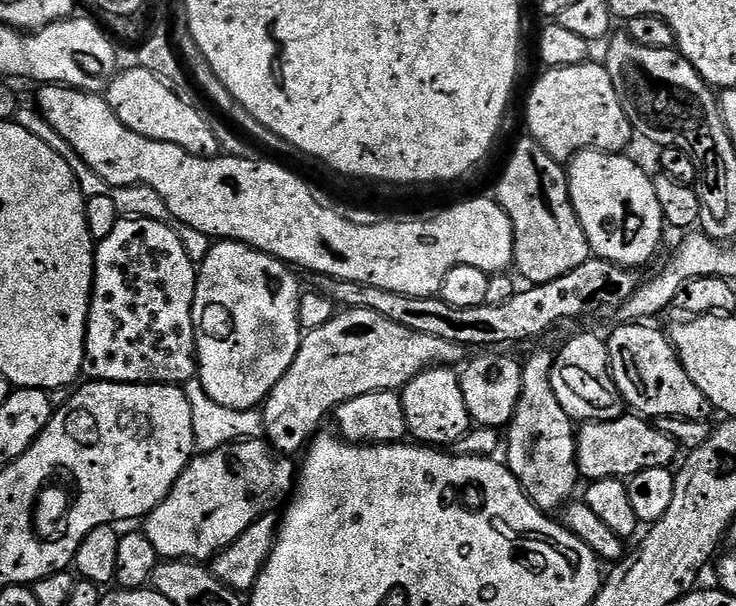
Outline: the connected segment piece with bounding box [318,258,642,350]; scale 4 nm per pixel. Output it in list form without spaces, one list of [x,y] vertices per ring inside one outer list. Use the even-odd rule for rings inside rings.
[[[589,258],[582,262],[582,266],[570,270],[570,274],[554,278],[554,282],[525,287],[525,292],[524,289],[517,290],[514,298],[498,306],[483,304],[469,308],[450,306],[445,300],[435,296],[414,298],[398,294],[394,290],[382,290],[382,286],[370,286],[349,280],[324,278],[319,281],[318,288],[341,309],[374,310],[374,314],[382,314],[382,318],[390,318],[390,322],[406,326],[406,330],[434,334],[434,338],[446,338],[446,342],[454,342],[469,349],[476,348],[472,350],[484,350],[489,346],[520,344],[523,340],[532,340],[563,320],[584,320],[587,316],[614,316],[630,298],[630,294],[638,290],[642,282],[640,274],[639,271],[624,268],[609,260]]]

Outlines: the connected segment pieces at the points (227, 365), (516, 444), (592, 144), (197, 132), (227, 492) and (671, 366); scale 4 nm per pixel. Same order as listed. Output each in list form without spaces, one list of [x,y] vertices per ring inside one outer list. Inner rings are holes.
[[[221,240],[213,243],[211,250],[208,251],[208,257],[203,264],[199,265],[194,306],[192,307],[192,321],[196,327],[196,367],[200,385],[206,390],[206,394],[210,394],[210,398],[214,398],[214,402],[219,402],[221,406],[230,406],[230,410],[259,409],[270,394],[270,390],[282,378],[282,374],[286,374],[286,370],[290,370],[290,362],[294,362],[302,339],[300,326],[302,287],[300,288],[300,280],[295,274],[297,275],[289,265],[276,256],[259,252],[257,248],[251,248],[249,244],[239,244],[237,240]]]
[[[551,351],[536,352],[528,361],[523,361],[522,394],[506,429],[507,466],[530,502],[545,514],[559,513],[575,497],[572,495],[576,492],[576,483],[582,480],[576,465],[578,428],[566,410],[562,410],[558,394],[554,394],[552,367],[555,361]]]
[[[589,62],[578,66],[562,66],[541,71],[532,93],[528,96],[528,132],[527,135],[537,140],[550,154],[550,158],[561,162],[571,161],[580,152],[595,150],[620,154],[634,137],[632,123],[626,118],[622,110],[622,102],[614,90],[614,82],[610,82],[608,69],[600,62]]]
[[[139,66],[131,67],[125,72],[124,69],[117,71],[106,93],[108,105],[127,128],[134,130],[134,134],[142,134],[151,140],[182,146],[182,150],[207,160],[221,155],[222,149],[209,117],[204,117],[194,105],[187,104],[181,93],[172,85],[165,84],[159,76],[150,74],[150,70]]]
[[[263,439],[239,440],[237,444],[227,444],[213,452],[193,455],[170,494],[166,494],[164,501],[143,521],[146,538],[150,538],[154,550],[164,560],[211,561],[223,548],[234,543],[246,526],[265,515],[271,504],[283,501],[293,491],[298,468],[288,460],[291,459],[277,454]]]
[[[620,322],[606,336],[608,357],[616,389],[633,413],[645,418],[677,416],[683,420],[708,420],[710,405],[706,394],[690,382],[672,341],[648,322]]]

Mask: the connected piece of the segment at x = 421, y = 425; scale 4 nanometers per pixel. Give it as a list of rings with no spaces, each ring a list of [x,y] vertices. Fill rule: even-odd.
[[[433,366],[418,374],[402,389],[408,436],[424,446],[455,446],[473,427],[462,398],[459,375],[451,367]]]

